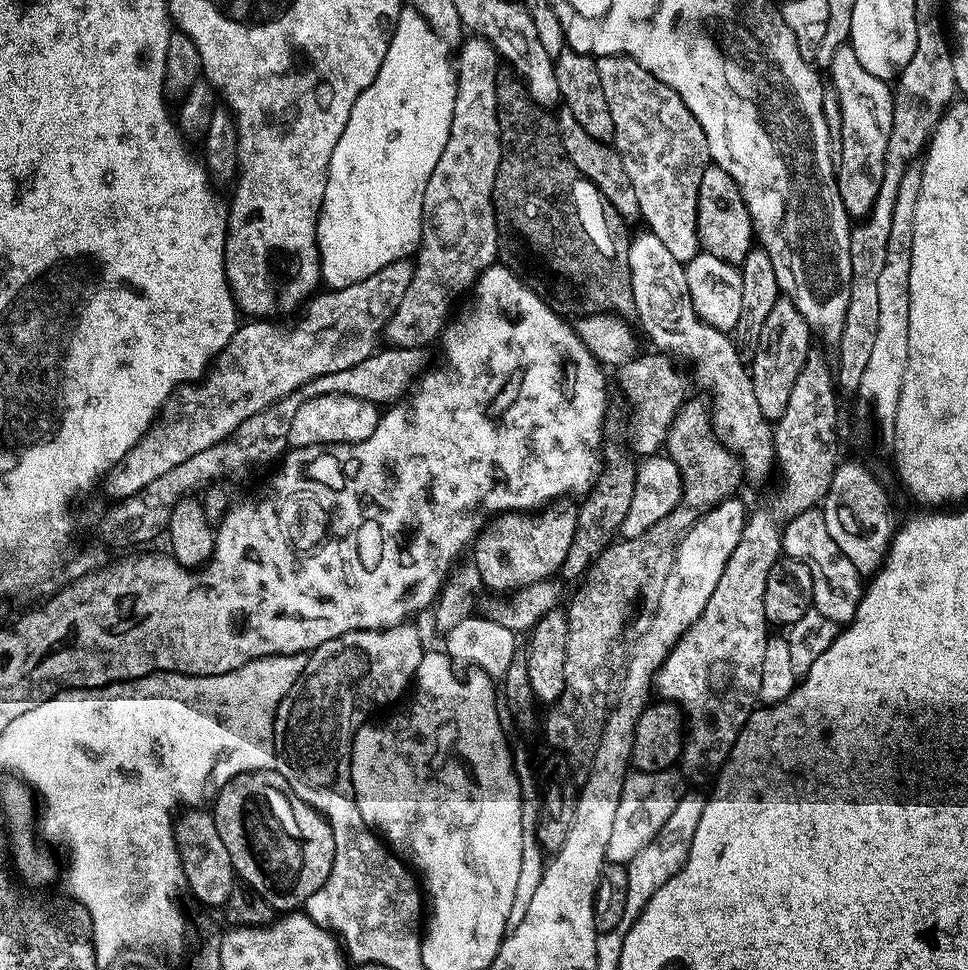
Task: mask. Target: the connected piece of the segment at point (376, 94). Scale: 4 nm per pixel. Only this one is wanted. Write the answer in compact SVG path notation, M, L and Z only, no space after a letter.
M409 7L401 11L400 17L396 20L396 26L392 29L392 39L388 42L386 50L387 60L382 62L380 74L370 82L366 91L361 92L356 99L356 106L350 110L348 124L342 130L340 140L344 143L344 152L352 152L352 192L344 192L344 184L335 184L336 176L329 171L328 186L324 189L324 200L318 209L318 219L316 221L316 244L320 247L320 279L329 289L335 290L345 288L378 270L382 266L392 264L396 260L405 259L404 252L413 251L412 244L419 245L420 239L420 221L422 219L422 197L414 190L426 190L426 182L436 165L436 157L442 154L444 141L450 134L450 122L454 114L454 98L456 97L456 73L454 71L453 61L448 60L449 45L441 40L439 34L428 25L426 18L418 10Z

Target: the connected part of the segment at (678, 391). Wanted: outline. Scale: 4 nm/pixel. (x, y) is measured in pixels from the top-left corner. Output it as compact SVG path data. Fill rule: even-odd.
M649 352L635 356L622 367L622 387L625 399L635 412L630 416L631 449L640 456L655 455L667 441L668 428L687 399L686 380L676 368L677 364L667 353ZM660 447L660 448L659 448Z

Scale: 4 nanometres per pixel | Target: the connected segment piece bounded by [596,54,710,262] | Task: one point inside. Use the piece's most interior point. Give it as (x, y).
(663, 150)

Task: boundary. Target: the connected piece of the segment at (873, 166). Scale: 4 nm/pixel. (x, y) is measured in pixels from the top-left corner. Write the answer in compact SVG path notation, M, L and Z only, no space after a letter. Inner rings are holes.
M845 42L837 49L830 63L831 70L831 87L838 102L844 100L838 136L844 139L844 148L848 148L848 152L856 152L856 156L868 156L868 160L844 160L844 164L834 164L838 194L849 217L864 218L871 212L884 179L884 165L880 162L880 152L886 152L888 141L884 136L880 136L880 128L889 128L887 117L892 112L894 92L885 81L863 68L854 54L851 43Z

